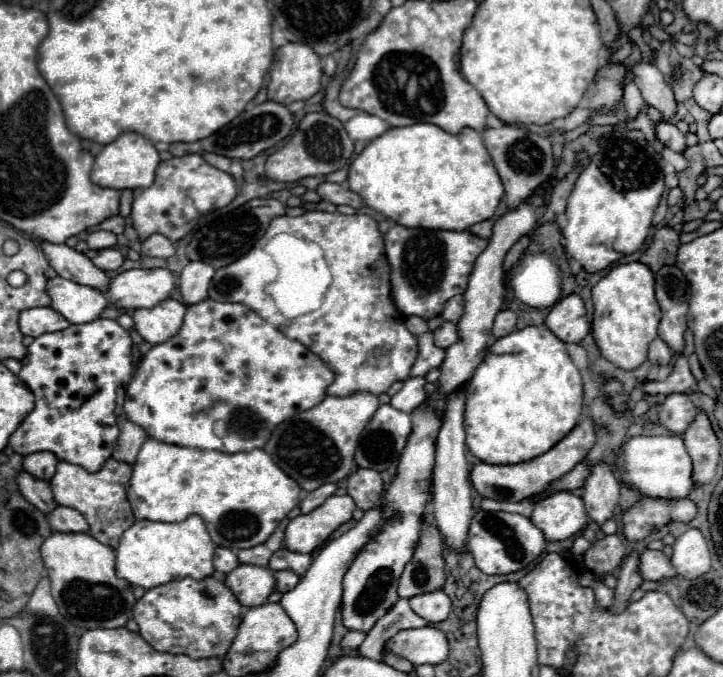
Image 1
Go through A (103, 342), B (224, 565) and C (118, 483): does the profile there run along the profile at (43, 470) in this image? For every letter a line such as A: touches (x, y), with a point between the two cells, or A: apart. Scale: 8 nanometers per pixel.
A: touches (42, 451)
B: apart
C: touches (55, 471)

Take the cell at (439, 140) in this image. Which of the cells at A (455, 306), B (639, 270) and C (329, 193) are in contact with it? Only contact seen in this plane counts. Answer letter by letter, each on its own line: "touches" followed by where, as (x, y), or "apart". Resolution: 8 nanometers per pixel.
A: apart
B: apart
C: touches (356, 193)

